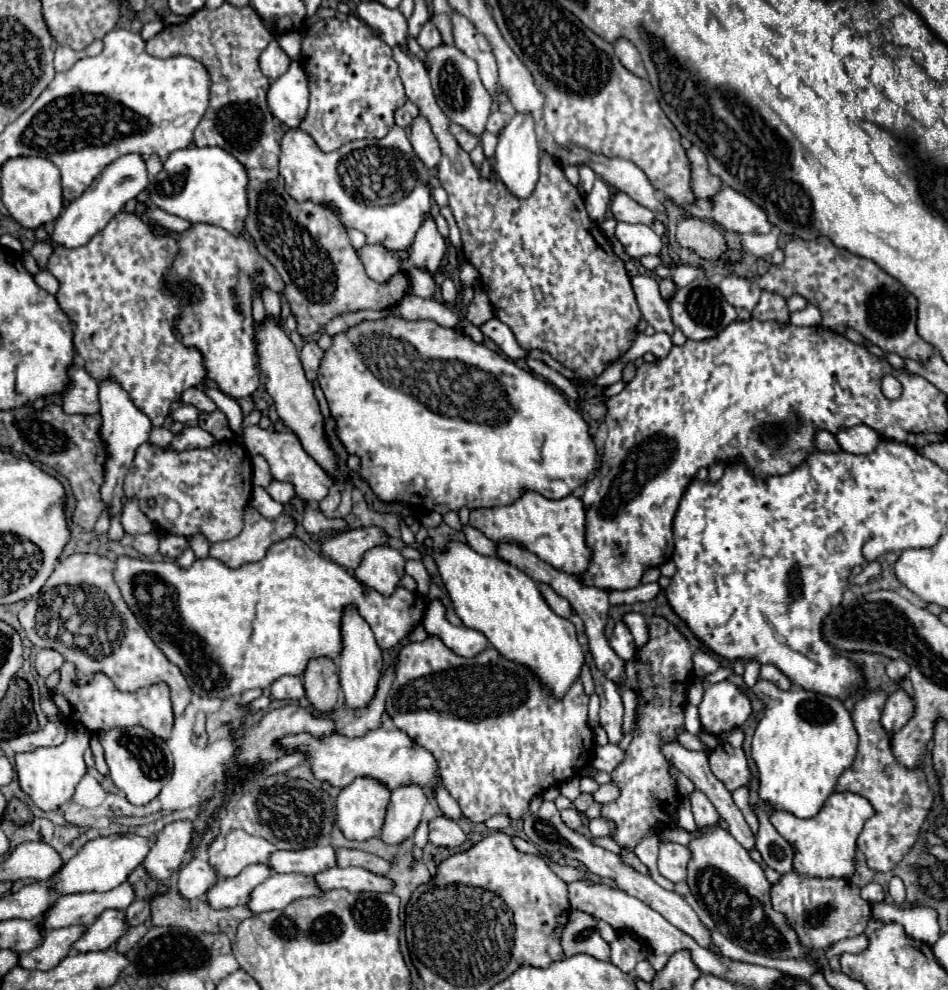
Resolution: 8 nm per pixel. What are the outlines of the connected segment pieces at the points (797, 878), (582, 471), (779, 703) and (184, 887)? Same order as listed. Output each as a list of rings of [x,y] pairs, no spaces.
[[[794,871],[782,875],[780,881],[772,885],[772,905],[776,911],[788,917],[800,941],[812,951],[826,949],[842,939],[858,937],[872,913],[872,907],[860,897],[860,887],[848,879],[802,877]]]
[[[386,317],[378,321],[360,321],[346,331],[332,337],[332,347],[324,351],[320,369],[318,369],[318,383],[324,391],[324,397],[330,407],[330,415],[336,421],[336,435],[344,443],[350,455],[360,457],[362,479],[372,487],[378,499],[386,503],[406,503],[406,493],[420,497],[424,511],[446,515],[448,511],[460,511],[462,507],[478,509],[478,507],[498,507],[510,505],[520,499],[528,491],[536,491],[546,499],[562,499],[574,491],[574,485],[580,481],[584,483],[596,469],[598,469],[598,453],[596,445],[588,433],[588,423],[584,417],[566,405],[564,397],[558,389],[548,385],[546,381],[534,377],[530,371],[514,365],[512,361],[500,357],[496,351],[488,349],[484,343],[472,341],[468,335],[460,333],[458,329],[448,329],[436,325],[430,319],[406,321],[402,317]]]
[[[758,681],[752,691],[766,705],[764,717],[760,719],[752,741],[752,759],[756,761],[760,773],[760,799],[770,801],[774,809],[790,811],[796,817],[804,817],[804,819],[814,817],[822,809],[826,797],[834,791],[842,771],[848,769],[854,761],[858,737],[852,725],[850,711],[842,705],[840,699],[814,695],[812,691],[804,691],[804,689],[782,691],[770,681]]]
[[[198,853],[192,861],[180,865],[176,873],[176,889],[184,899],[202,897],[212,883],[216,883],[216,875],[208,865],[206,853]]]

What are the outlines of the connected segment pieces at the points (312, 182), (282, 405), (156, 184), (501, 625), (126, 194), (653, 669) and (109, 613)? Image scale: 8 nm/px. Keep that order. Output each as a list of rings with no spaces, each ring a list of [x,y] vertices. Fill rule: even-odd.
[[[392,127],[384,139],[362,139],[342,145],[338,151],[324,153],[308,133],[302,129],[288,129],[282,137],[282,155],[280,155],[280,175],[284,177],[284,185],[288,195],[294,201],[312,201],[324,203],[332,201],[344,225],[354,227],[366,235],[368,243],[384,245],[392,251],[404,251],[412,245],[416,231],[422,221],[430,215],[430,173],[424,163],[416,157],[406,133],[402,127]]]
[[[270,317],[254,327],[256,329],[256,359],[258,359],[258,371],[260,371],[260,383],[266,387],[268,395],[272,397],[278,417],[298,435],[304,449],[332,475],[338,473],[336,457],[330,451],[326,439],[324,439],[324,417],[320,413],[318,401],[312,391],[312,383],[306,379],[304,369],[298,359],[298,351],[294,343],[290,341],[288,333],[284,331],[284,319],[282,317]]]
[[[196,147],[174,151],[162,171],[150,181],[150,203],[190,223],[210,223],[242,235],[248,217],[248,175],[232,153],[220,147]]]
[[[458,541],[448,543],[442,553],[434,551],[434,561],[462,623],[484,633],[488,643],[508,661],[528,665],[536,679],[550,689],[550,695],[562,699],[580,677],[584,651],[576,639],[574,625],[546,605],[536,581],[514,565],[478,555],[472,547]]]
[[[124,155],[120,157],[116,163],[112,163],[110,167],[104,169],[104,173],[76,199],[72,201],[64,213],[60,215],[60,219],[54,225],[54,231],[50,235],[52,243],[64,245],[68,249],[76,249],[86,245],[96,233],[100,233],[108,221],[120,213],[124,209],[124,205],[132,199],[136,199],[136,195],[148,185],[148,173],[146,173],[146,165],[142,161],[140,155]]]
[[[652,617],[648,623],[648,641],[636,649],[636,655],[624,663],[624,679],[620,683],[622,689],[634,689],[638,693],[636,707],[636,729],[632,743],[626,749],[624,761],[610,773],[612,783],[620,789],[616,801],[602,805],[602,817],[614,823],[612,839],[622,847],[620,857],[626,865],[636,869],[638,873],[648,875],[648,867],[636,857],[634,847],[648,835],[656,833],[656,821],[664,821],[666,825],[674,825],[676,809],[680,801],[678,783],[670,775],[668,767],[672,765],[662,755],[664,741],[678,741],[678,733],[684,729],[684,703],[686,703],[686,687],[692,677],[692,649],[684,635],[668,623],[664,617]]]
[[[84,553],[66,557],[58,563],[40,593],[20,609],[20,625],[34,645],[42,649],[56,649],[64,655],[66,661],[72,661],[78,669],[80,681],[88,681],[92,673],[102,671],[120,691],[128,693],[160,681],[168,683],[174,715],[178,717],[190,703],[190,687],[180,669],[164,657],[164,653],[140,627],[134,613],[128,609],[120,587],[112,577],[114,569],[116,563],[100,555]],[[64,631],[72,635],[70,641],[66,639]]]

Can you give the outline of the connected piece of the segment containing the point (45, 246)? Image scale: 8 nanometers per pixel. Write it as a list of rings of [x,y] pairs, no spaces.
[[[38,241],[38,243],[34,243],[30,255],[36,259],[36,263],[40,265],[40,269],[46,269],[48,257],[52,255],[52,243],[48,243],[48,241]]]

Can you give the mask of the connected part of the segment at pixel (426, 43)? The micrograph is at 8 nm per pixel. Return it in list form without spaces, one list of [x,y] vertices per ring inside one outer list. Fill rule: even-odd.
[[[426,21],[424,27],[422,27],[422,31],[420,31],[420,35],[416,37],[416,41],[420,43],[422,49],[430,51],[430,49],[442,45],[442,35],[440,35],[440,31],[436,29],[436,25],[432,21]]]

